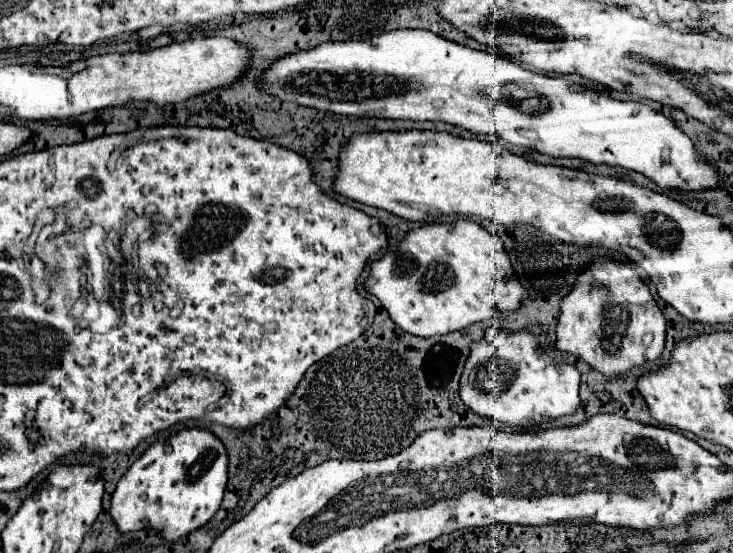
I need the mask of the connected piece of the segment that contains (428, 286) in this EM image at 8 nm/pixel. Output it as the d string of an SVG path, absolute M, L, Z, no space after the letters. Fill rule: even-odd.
M458 220L454 224L428 224L412 230L412 234L402 240L398 252L386 252L370 266L370 276L366 278L364 286L382 302L390 318L402 330L422 338L458 332L476 322L490 320L494 310L516 312L522 308L522 302L528 296L526 288L514 276L512 262L502 242L494 234L486 232L480 224L470 220Z

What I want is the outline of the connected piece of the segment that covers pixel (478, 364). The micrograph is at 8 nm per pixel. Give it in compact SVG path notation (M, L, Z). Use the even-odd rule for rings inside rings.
M496 326L488 328L484 340L472 346L470 358L466 362L466 368L460 380L460 398L472 412L520 430L574 414L580 408L578 390L580 390L580 372L576 370L576 366L550 358L546 352L540 350L538 340L532 334L504 332L502 328L496 328Z

